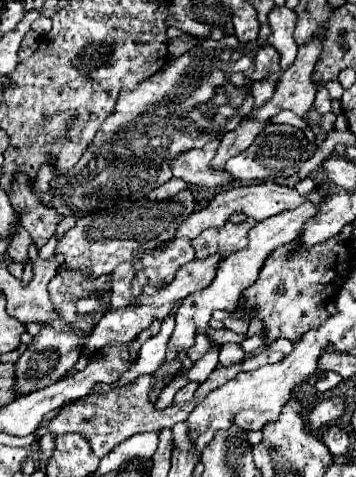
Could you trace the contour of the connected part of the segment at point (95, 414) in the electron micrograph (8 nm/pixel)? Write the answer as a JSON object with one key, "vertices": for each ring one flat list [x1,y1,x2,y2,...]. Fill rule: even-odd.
{"vertices":[[277,340,273,342,271,346,265,346,265,350,257,356,247,356,241,364,235,364,235,366,219,366,211,372,211,376,197,388,195,396,185,402,185,404,179,404,179,406,169,406,165,410,155,410,151,400,149,400,149,394,155,386,155,376,149,376,149,374,143,374,139,376,135,382,131,384,125,384,125,386,119,386,119,388,113,388,109,392,89,392,87,396,75,400,75,402,67,402,63,408,59,408,57,416,51,418,51,420,45,420,33,434,37,438,45,436,45,434,67,434,67,432,77,432,81,436,87,436,89,444,91,444,91,450,95,452,95,456,103,458,105,454,109,454,113,450,113,446,121,444,123,440,131,438,133,434,137,432,149,432,149,430,157,430,157,428,171,428,173,424,177,422,183,422,187,418,187,414,215,388,223,386,225,382,229,382,231,378,235,378,239,374,239,370,253,370,253,368,259,368,259,366,265,366,267,362,279,362,283,360,285,354,289,354,289,348,293,348,293,342,289,340],[99,438,103,438,103,442,97,442]]}

